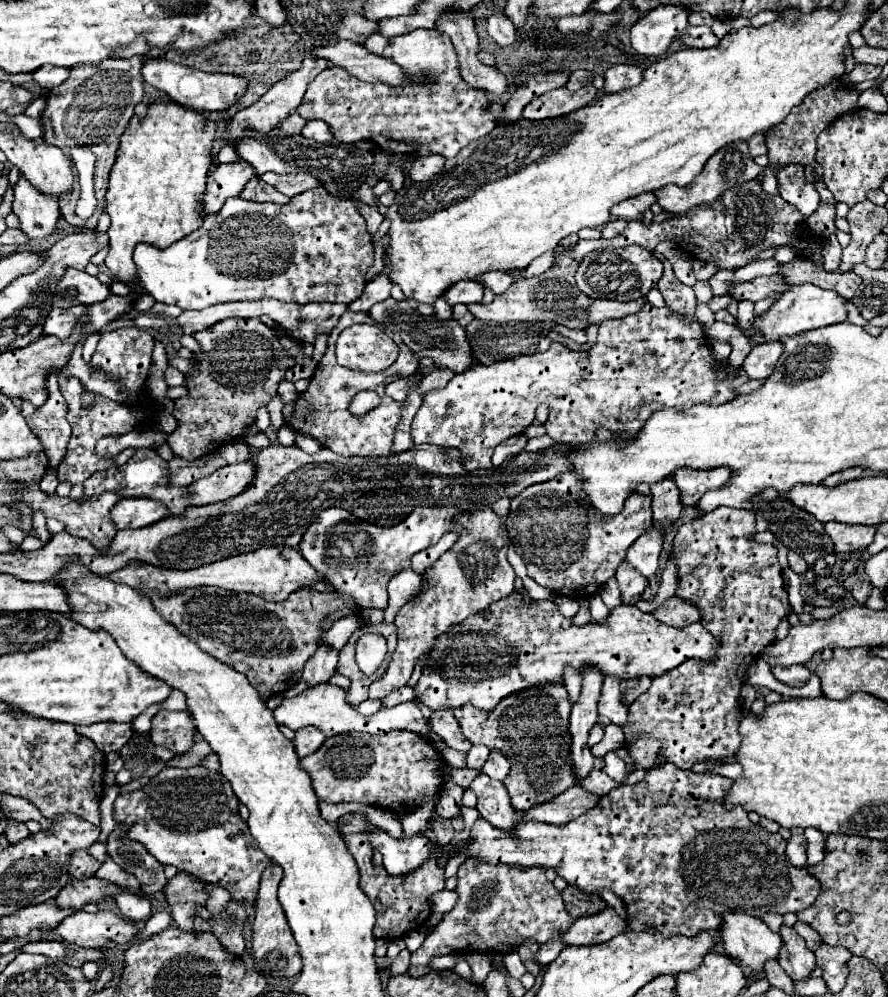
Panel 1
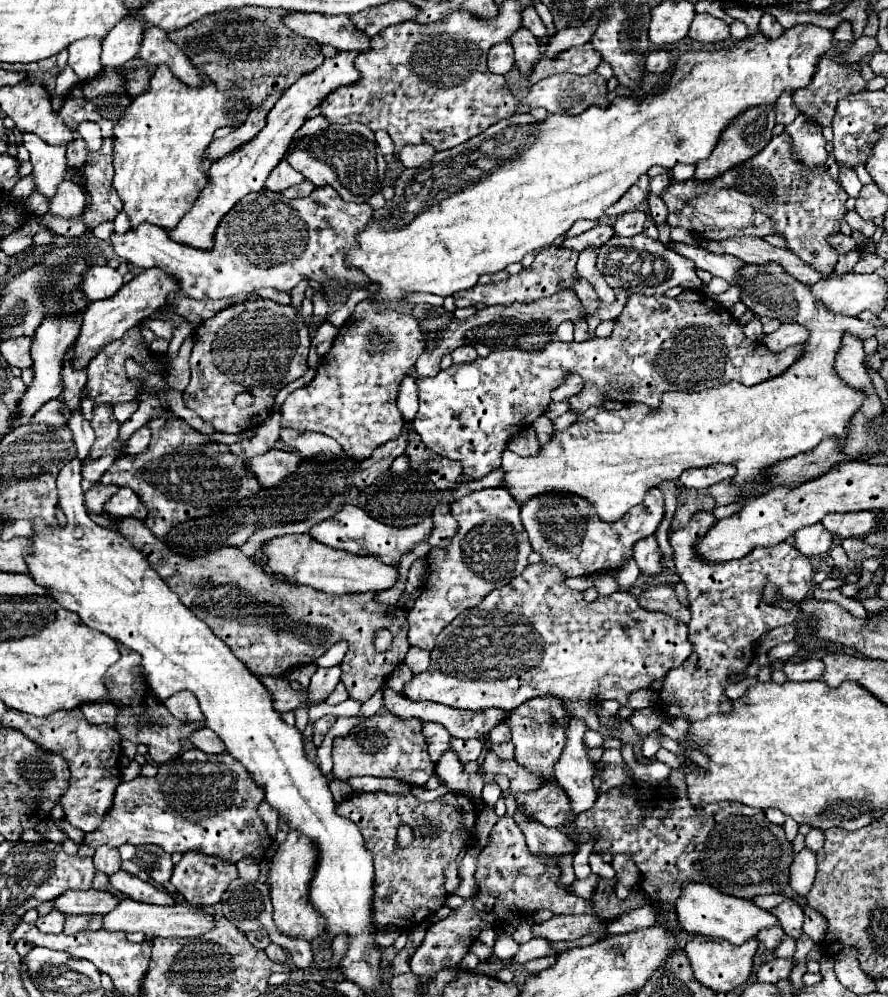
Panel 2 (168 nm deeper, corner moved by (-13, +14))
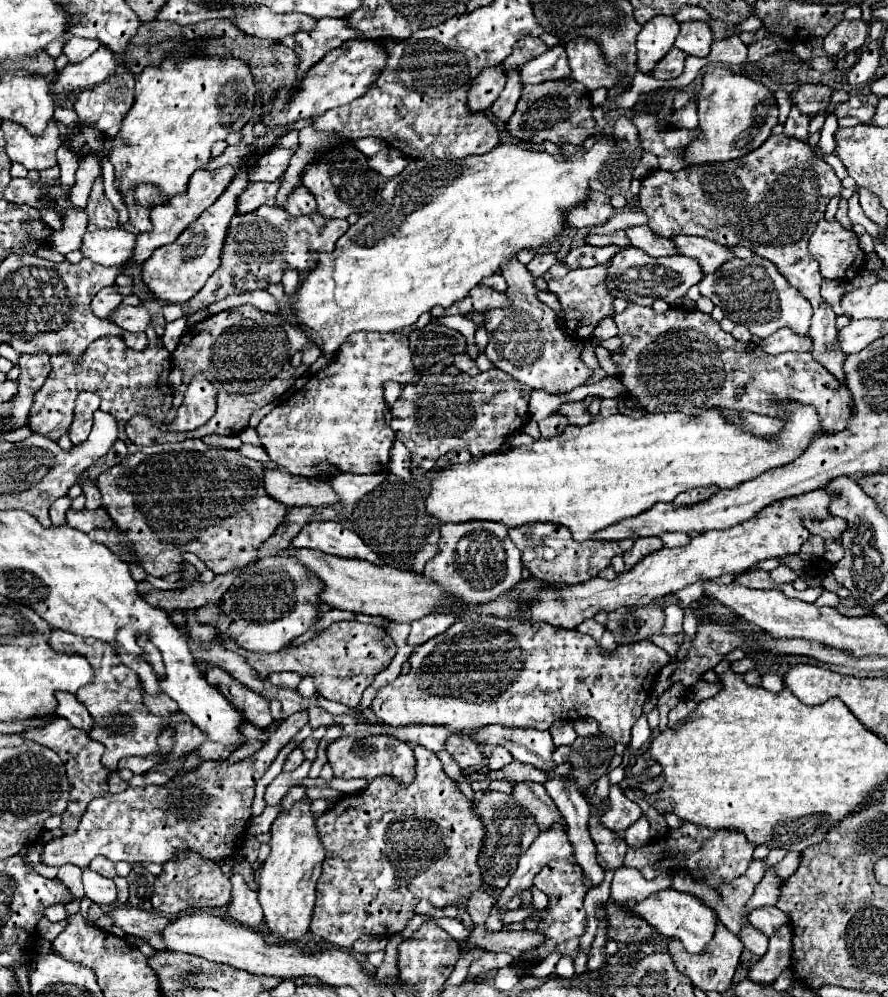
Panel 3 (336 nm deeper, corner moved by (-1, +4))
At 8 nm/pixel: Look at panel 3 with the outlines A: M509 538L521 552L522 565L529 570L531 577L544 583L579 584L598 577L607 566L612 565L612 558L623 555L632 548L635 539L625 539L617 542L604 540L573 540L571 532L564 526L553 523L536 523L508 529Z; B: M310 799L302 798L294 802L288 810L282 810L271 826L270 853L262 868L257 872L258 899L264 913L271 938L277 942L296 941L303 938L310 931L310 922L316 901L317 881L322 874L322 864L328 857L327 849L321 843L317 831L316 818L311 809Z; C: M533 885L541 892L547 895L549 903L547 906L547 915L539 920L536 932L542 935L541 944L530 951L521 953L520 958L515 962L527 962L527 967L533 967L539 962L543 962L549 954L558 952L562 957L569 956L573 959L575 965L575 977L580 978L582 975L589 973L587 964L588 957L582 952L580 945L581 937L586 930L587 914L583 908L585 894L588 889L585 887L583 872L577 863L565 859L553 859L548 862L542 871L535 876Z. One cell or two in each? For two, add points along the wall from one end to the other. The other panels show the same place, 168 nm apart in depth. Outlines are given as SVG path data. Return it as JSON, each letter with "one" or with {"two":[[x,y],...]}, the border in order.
{"A":"one","B":"one","C":"one"}

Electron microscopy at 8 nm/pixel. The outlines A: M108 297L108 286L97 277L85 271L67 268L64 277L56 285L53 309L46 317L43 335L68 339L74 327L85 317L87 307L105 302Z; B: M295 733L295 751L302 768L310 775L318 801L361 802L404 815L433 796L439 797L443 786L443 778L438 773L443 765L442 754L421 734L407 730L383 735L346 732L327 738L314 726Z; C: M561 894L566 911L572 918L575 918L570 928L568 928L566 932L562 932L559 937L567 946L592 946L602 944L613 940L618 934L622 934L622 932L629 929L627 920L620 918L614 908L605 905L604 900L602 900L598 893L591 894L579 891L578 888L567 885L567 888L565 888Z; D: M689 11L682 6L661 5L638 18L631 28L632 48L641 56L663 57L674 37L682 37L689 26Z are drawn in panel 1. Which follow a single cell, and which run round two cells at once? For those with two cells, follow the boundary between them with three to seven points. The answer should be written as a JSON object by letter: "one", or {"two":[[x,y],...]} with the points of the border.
{"A":{"two":[[53,307],[67,308],[79,304],[86,307]]},"B":{"two":[[326,737],[312,753],[300,759]]},"C":{"two":[[605,905],[596,913],[575,919]]},"D":"one"}

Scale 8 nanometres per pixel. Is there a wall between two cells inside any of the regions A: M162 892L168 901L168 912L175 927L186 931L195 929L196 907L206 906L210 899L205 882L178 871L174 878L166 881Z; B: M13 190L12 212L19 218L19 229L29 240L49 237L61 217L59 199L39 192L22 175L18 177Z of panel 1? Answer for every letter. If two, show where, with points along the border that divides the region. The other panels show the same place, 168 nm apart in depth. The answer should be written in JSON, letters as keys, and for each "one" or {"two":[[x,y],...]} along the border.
{"A":"one","B":"one"}

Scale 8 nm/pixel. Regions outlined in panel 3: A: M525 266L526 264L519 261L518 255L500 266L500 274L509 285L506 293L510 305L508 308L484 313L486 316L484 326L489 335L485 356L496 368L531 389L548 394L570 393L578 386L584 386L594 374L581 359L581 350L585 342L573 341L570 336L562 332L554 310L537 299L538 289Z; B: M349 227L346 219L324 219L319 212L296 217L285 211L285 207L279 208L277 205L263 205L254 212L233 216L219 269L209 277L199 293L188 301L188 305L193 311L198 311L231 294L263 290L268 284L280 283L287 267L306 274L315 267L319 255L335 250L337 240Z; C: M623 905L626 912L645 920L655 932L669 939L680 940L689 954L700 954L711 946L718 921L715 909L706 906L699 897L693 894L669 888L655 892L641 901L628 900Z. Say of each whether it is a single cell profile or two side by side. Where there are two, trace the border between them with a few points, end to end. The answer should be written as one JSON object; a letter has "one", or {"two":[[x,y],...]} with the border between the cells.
{"A":"one","B":"one","C":"one"}

